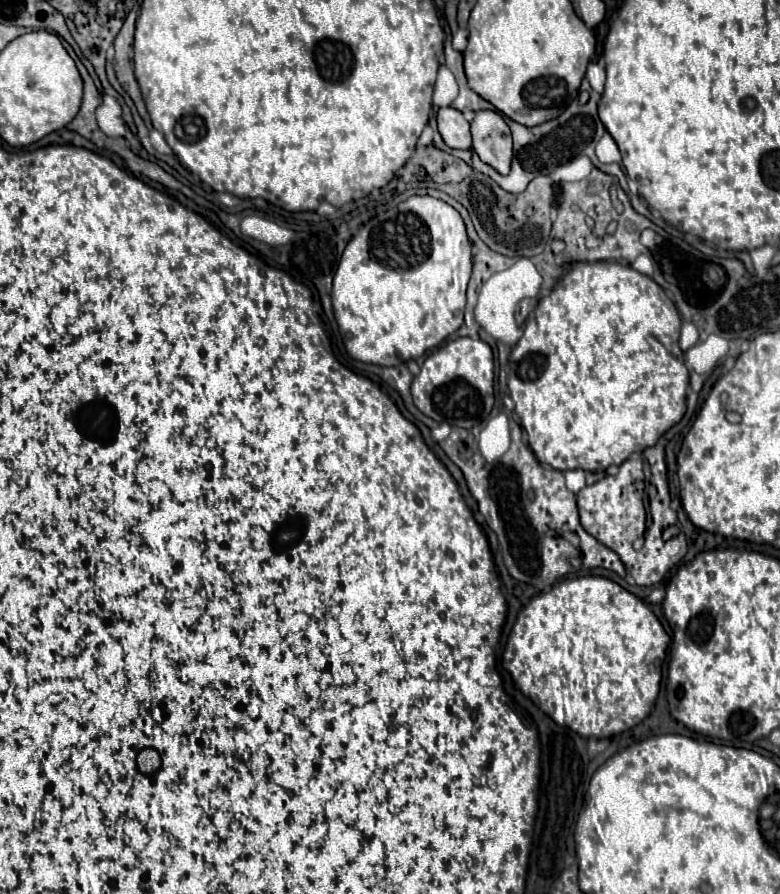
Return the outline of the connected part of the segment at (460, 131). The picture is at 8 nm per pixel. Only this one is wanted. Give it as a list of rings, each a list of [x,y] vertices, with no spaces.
[[[453,107],[439,109],[439,113],[437,113],[437,125],[439,125],[439,133],[441,133],[443,141],[451,149],[471,149],[469,123],[465,121],[465,117],[463,117],[461,111],[457,111]]]

